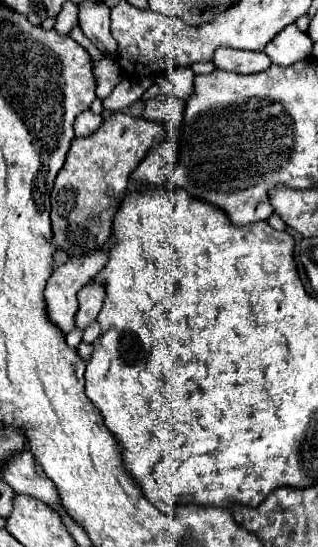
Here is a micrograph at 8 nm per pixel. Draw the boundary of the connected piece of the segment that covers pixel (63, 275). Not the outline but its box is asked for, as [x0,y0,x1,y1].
[45,251,105,335]

